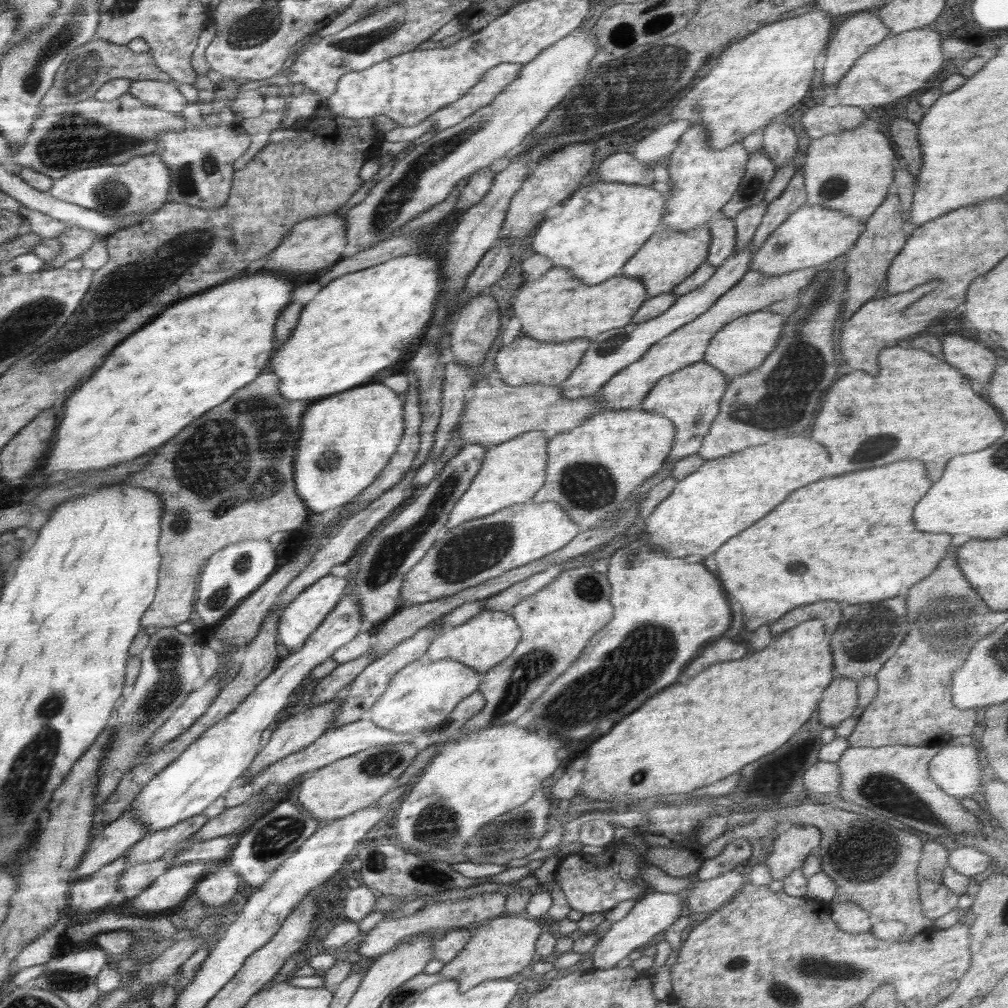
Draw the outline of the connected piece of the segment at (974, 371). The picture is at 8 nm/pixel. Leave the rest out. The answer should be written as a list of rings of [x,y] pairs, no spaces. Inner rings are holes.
[[[956,334],[942,337],[941,340],[941,350],[944,350],[948,364],[962,368],[962,374],[972,380],[978,380],[982,384],[990,382],[996,368],[996,356],[992,350]]]

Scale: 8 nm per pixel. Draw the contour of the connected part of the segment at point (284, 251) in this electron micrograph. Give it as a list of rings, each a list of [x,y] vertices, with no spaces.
[[[338,212],[325,216],[316,217],[314,219],[304,220],[299,224],[294,225],[280,241],[280,244],[272,249],[266,256],[255,260],[248,268],[244,269],[242,276],[246,274],[254,274],[256,272],[274,272],[283,274],[312,274],[318,270],[328,270],[338,260],[342,258],[342,251],[346,248],[346,213],[338,215]]]

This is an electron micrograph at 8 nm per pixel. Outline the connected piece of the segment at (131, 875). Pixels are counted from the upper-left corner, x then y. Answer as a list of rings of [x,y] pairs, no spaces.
[[[164,858],[126,867],[119,878],[119,891],[126,899],[134,898],[162,876],[169,867]]]

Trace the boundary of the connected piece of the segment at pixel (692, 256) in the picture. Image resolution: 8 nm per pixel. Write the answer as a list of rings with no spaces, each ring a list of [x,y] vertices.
[[[701,224],[692,230],[673,230],[658,227],[652,236],[642,245],[632,258],[621,268],[620,274],[639,278],[645,283],[646,298],[651,299],[664,293],[670,293],[683,280],[686,280],[698,267],[707,260],[711,243],[711,224]]]

